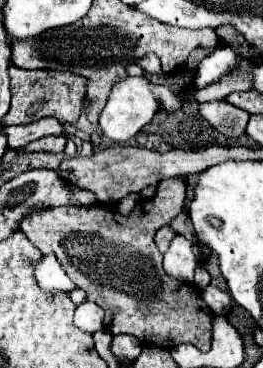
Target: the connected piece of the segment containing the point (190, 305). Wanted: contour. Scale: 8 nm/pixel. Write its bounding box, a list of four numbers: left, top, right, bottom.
[20,178,212,352]

